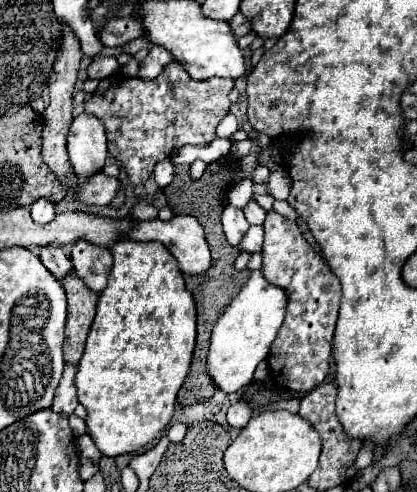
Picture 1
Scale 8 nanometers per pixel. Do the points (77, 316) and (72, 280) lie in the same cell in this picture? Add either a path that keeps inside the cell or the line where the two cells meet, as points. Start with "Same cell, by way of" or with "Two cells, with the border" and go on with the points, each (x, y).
Same cell, by way of (81, 295)

